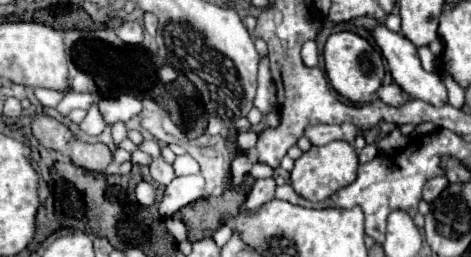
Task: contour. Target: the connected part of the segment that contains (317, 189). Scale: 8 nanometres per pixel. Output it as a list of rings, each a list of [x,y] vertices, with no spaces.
[[[334,140],[324,146],[312,146],[308,152],[304,152],[294,162],[294,170],[290,172],[290,184],[300,196],[316,202],[332,196],[334,192],[356,180],[356,170],[358,170],[358,154],[354,146],[344,140]]]

